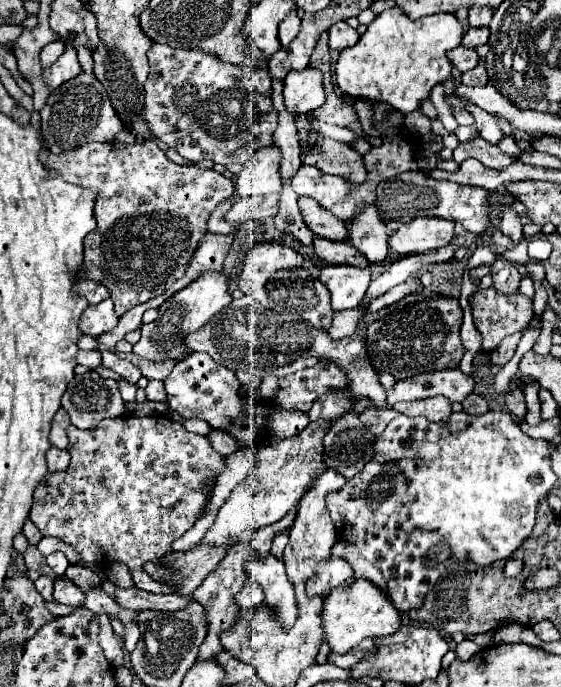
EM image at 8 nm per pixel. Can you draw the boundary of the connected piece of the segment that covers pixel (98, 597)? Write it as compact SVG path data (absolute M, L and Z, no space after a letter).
M103 590L89 592L85 598L85 606L89 606L89 610L95 610L97 614L107 614L109 618L119 618L119 612L123 610L123 606L119 606Z

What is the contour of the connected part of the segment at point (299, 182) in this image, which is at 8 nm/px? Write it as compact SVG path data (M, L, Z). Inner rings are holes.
M301 164L291 180L297 194L315 198L325 210L333 212L339 220L349 222L359 216L365 204L375 202L375 184L353 184L343 178L319 178L319 168Z

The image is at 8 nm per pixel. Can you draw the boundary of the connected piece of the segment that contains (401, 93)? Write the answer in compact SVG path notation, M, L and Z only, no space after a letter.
M389 8L385 12L381 12L365 30L365 34L359 38L359 42L351 48L345 48L339 54L339 60L335 64L335 76L337 76L337 84L343 90L343 94L351 96L351 98L363 98L363 100L373 100L373 102L383 102L393 106L395 110L407 114L419 108L419 102L429 98L429 90L439 84L445 82L451 76L451 60L447 58L447 50L455 48L461 44L463 38L463 28L461 22L457 20L455 14L447 14L447 12L439 12L433 16L425 16L419 20L409 20L407 16L401 16L401 10Z

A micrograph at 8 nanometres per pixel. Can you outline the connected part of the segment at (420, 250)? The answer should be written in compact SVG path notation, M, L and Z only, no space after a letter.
M417 218L403 224L389 238L389 246L397 254L425 254L429 250L447 246L455 236L453 226L455 224L449 224L449 220Z

